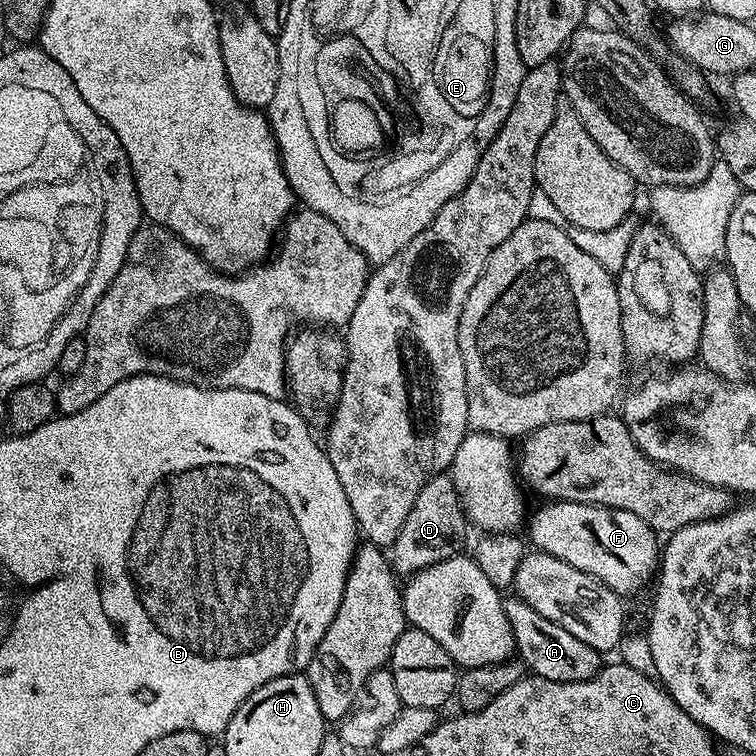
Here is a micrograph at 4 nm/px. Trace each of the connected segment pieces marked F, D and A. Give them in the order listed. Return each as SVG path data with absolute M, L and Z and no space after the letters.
M557 500L555 502L545 503L545 508L537 510L536 514L531 515L530 521L527 523L526 529L528 528L528 536L532 539L531 547L533 549L550 554L554 558L559 560L565 560L570 566L574 566L578 570L582 570L586 574L590 574L598 582L602 582L621 598L627 598L635 594L636 590L640 589L642 584L646 583L648 579L653 579L654 573L657 571L658 565L662 559L662 544L658 539L658 534L655 532L649 524L642 522L642 518L638 518L638 514L630 514L630 510L618 510L617 508L603 508L597 504L579 504L578 502L570 502L569 500Z
M451 475L430 478L426 486L418 490L418 498L414 498L414 506L410 514L406 514L406 522L402 522L402 530L398 530L396 541L392 543L392 571L397 577L407 578L426 566L457 555L463 549L460 547L468 536L468 528L470 524L464 515L464 507L460 505L460 495Z
M512 594L504 601L506 618L510 618L510 628L516 642L515 655L531 675L550 678L550 682L582 682L595 676L602 667L602 656L586 646L579 638L574 638L570 630L542 618L534 606L527 604L519 596Z

